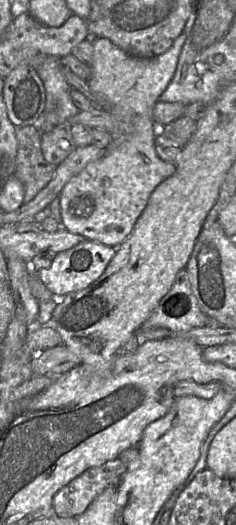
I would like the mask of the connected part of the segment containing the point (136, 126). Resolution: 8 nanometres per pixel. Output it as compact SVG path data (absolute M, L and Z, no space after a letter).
M183 31L173 42L170 49L168 49L163 54L160 54L155 57L151 58L141 58L141 57L134 57L123 51L121 48L116 46L111 40L108 38L92 38L93 45L94 45L94 53L93 53L93 60L90 65L91 67L91 77L87 81L90 89L93 91L95 95L100 97L102 101L107 105L107 110L113 115L114 117L119 120L119 130L120 136L118 138L114 138L113 142L108 146L108 152L100 159L89 163L79 174L73 177L63 188L62 192L59 195L60 200L60 215L61 220L63 223L63 227L75 234L79 234L85 237L88 240L96 241L103 243L108 246L118 247L132 232L138 218L144 211L148 199L155 188L162 183L165 179L172 176L176 172L176 163L170 163L163 161L155 151L155 138L158 134L158 129L163 126L157 126L153 120L153 108L157 101L160 100L161 94L166 90L169 83L171 82L179 60L179 56L183 47L183 44L186 40L186 33Z

